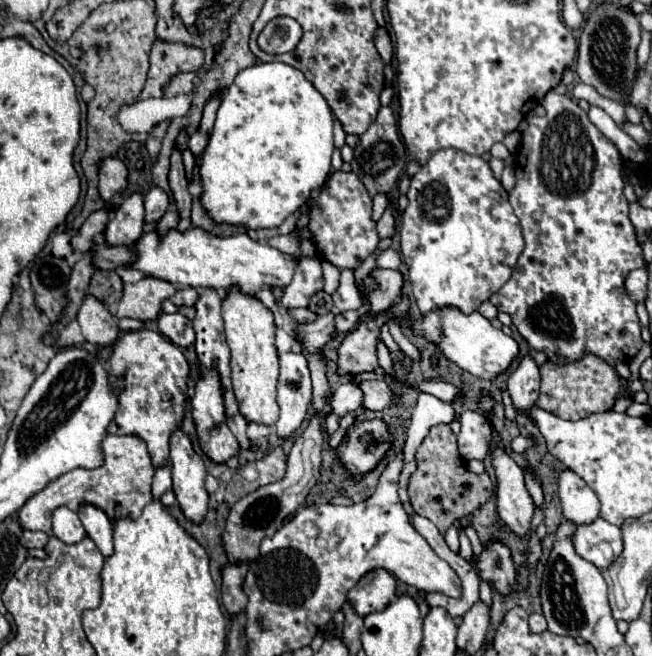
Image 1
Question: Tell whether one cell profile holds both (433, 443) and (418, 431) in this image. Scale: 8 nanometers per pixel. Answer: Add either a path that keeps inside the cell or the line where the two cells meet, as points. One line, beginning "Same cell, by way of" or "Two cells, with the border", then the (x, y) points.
Two cells, with the border (409, 504), (408, 483), (412, 473), (416, 471), (416, 451), (433, 426), (448, 424)

